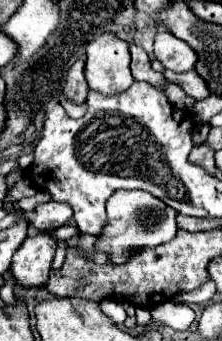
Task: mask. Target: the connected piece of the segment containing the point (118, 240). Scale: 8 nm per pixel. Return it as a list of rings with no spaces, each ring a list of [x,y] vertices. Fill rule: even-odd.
[[[120,190],[114,192],[108,202],[106,202],[106,224],[102,228],[100,234],[96,234],[96,242],[94,242],[94,252],[90,254],[82,254],[80,256],[92,260],[92,256],[96,252],[102,252],[108,256],[108,262],[112,264],[124,264],[128,260],[128,256],[136,254],[142,248],[154,248],[160,246],[168,240],[172,240],[178,232],[176,228],[176,220],[174,214],[164,202],[160,202],[158,198],[154,198],[152,194],[144,192],[144,190]]]

